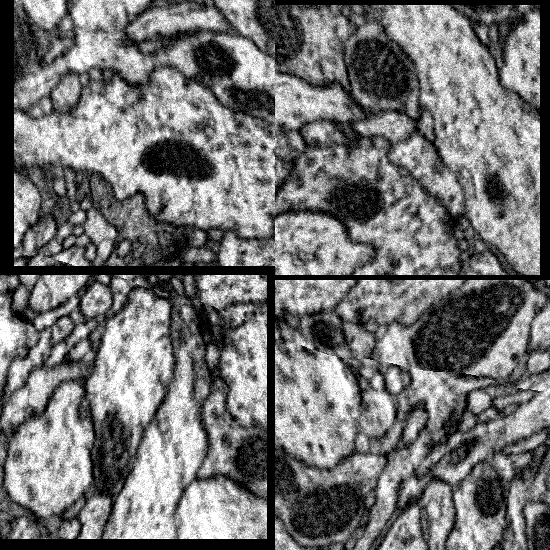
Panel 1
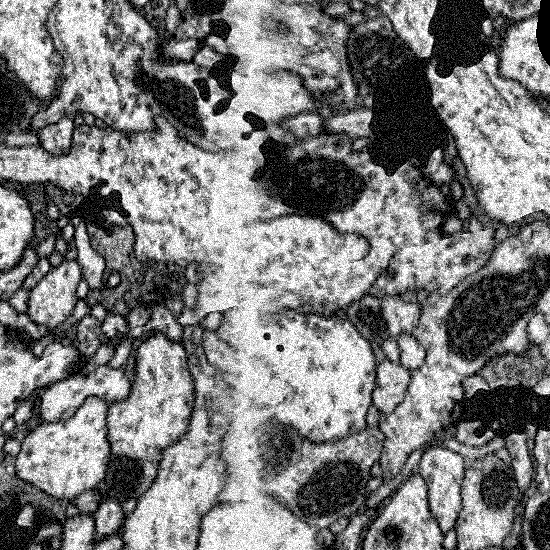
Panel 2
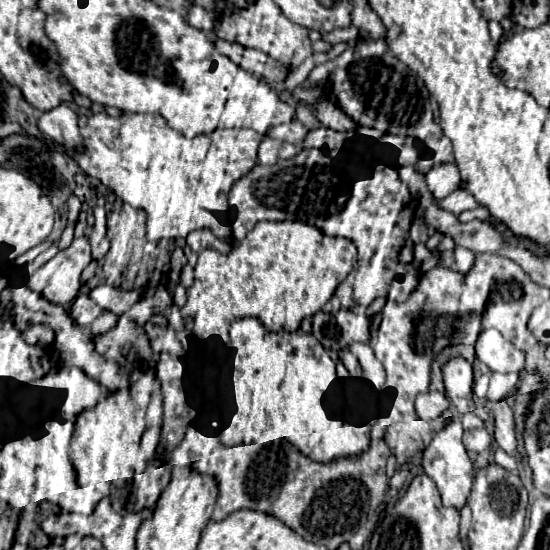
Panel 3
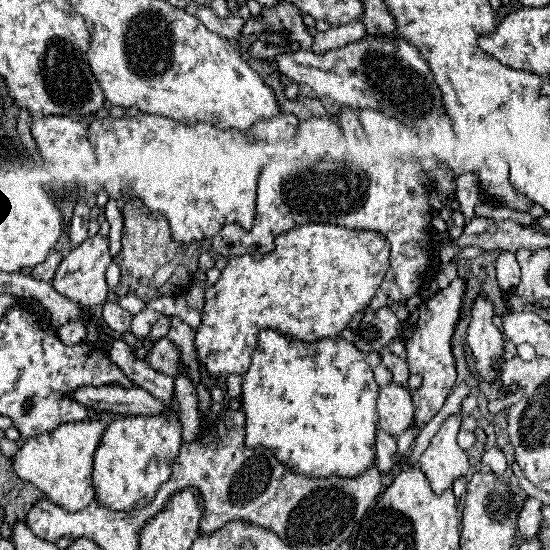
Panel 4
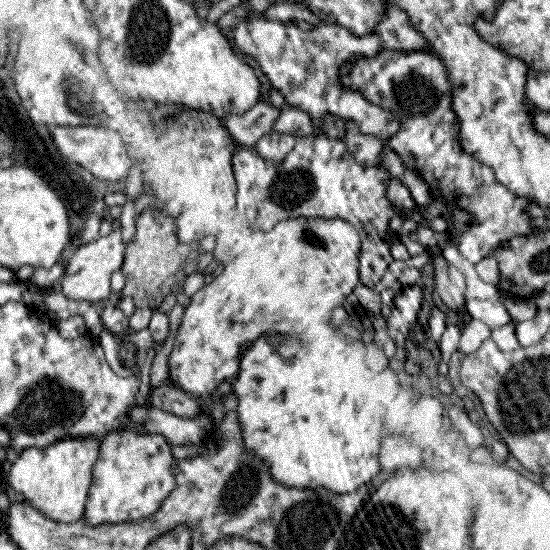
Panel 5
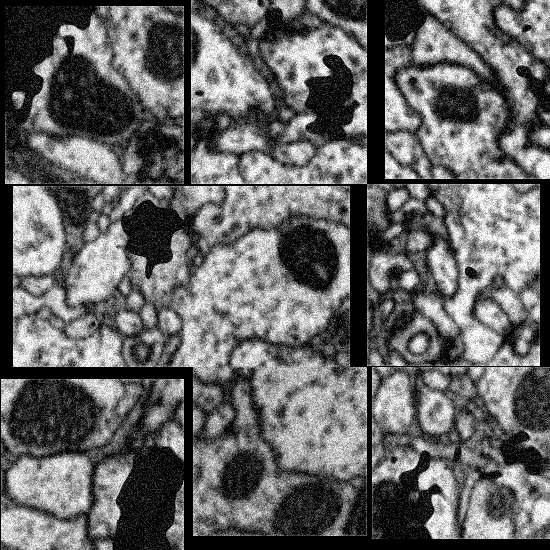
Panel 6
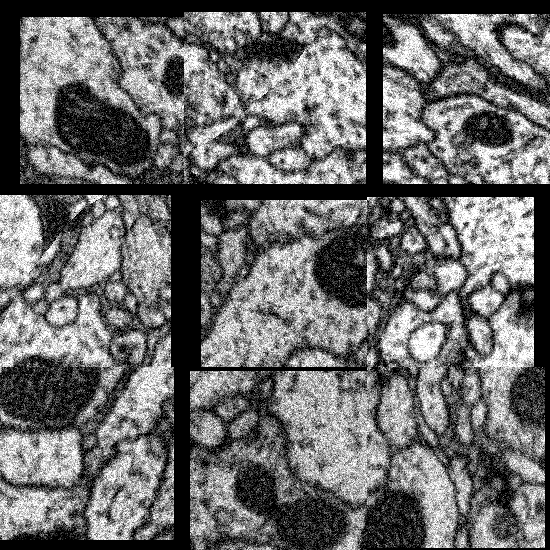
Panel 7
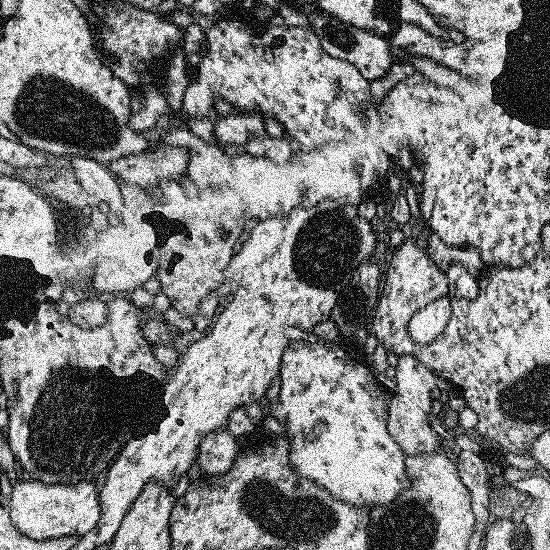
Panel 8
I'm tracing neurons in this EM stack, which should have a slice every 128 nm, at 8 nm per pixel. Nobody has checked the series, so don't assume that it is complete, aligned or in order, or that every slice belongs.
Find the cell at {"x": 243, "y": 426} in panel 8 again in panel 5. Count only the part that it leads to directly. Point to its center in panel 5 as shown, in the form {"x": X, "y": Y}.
{"x": 175, "y": 401}

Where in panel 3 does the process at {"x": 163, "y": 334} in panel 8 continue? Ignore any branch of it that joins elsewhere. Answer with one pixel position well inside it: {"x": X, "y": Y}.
{"x": 84, "y": 311}

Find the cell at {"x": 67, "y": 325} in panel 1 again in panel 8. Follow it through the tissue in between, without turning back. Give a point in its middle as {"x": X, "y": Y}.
{"x": 90, "y": 314}

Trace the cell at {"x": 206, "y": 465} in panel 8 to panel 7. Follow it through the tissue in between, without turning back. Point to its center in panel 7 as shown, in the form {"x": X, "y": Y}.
{"x": 206, "y": 428}

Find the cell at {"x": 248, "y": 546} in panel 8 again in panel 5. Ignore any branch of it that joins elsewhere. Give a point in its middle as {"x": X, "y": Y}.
{"x": 226, "y": 492}

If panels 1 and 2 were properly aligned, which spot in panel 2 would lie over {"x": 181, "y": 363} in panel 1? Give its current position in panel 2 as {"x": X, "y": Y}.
{"x": 200, "y": 392}

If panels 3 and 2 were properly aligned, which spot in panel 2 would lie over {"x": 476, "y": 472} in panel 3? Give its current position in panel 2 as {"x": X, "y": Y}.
{"x": 472, "y": 467}

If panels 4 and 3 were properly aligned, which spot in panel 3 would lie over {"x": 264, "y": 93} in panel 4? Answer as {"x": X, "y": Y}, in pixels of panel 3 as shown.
{"x": 259, "y": 99}

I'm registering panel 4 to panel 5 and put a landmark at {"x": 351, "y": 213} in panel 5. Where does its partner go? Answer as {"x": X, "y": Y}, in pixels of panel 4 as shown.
{"x": 381, "y": 219}

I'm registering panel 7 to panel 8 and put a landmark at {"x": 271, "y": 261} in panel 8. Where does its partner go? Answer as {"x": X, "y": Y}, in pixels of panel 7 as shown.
{"x": 288, "y": 281}

